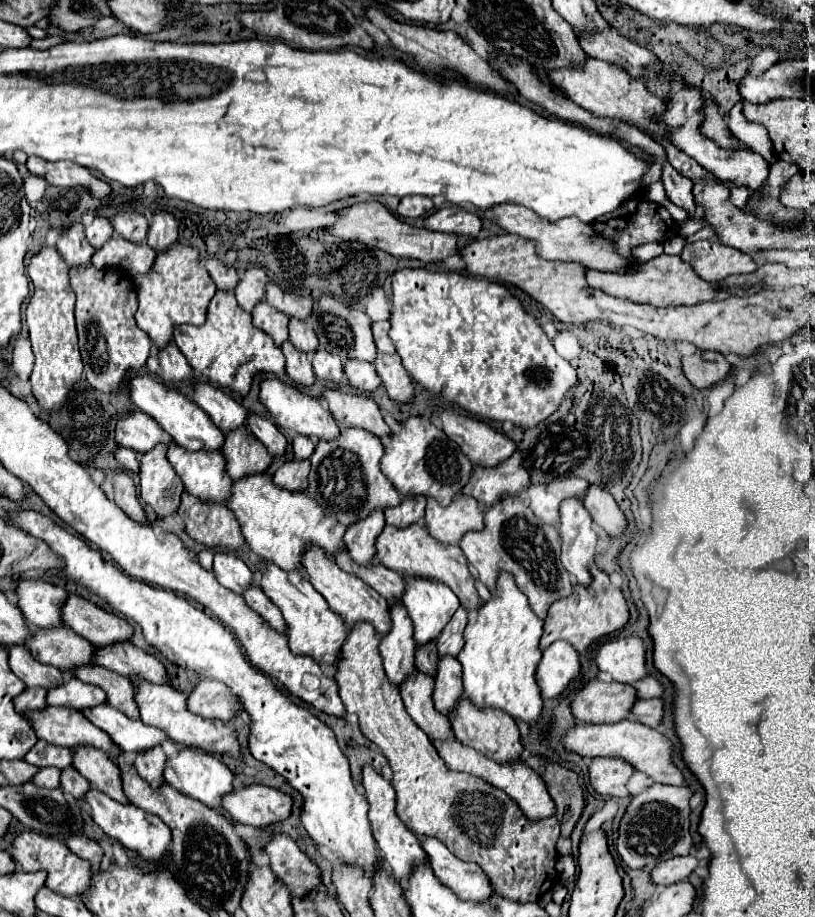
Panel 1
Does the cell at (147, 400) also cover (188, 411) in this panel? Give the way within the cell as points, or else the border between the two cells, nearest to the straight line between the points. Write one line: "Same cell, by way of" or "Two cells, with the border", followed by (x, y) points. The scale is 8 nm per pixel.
Same cell, by way of (160, 410)

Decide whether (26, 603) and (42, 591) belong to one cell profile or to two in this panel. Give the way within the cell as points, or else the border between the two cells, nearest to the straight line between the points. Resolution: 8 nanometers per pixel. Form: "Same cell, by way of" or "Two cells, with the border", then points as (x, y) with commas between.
Same cell, by way of (30, 592)

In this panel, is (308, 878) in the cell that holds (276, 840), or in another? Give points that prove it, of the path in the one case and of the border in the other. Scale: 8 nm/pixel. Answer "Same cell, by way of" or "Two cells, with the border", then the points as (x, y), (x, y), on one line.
Same cell, by way of (303, 877)

